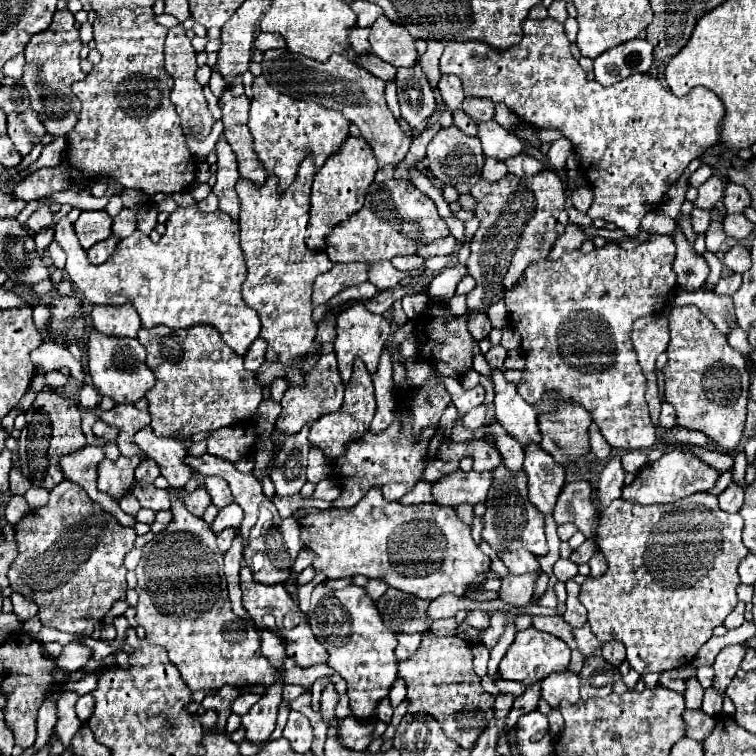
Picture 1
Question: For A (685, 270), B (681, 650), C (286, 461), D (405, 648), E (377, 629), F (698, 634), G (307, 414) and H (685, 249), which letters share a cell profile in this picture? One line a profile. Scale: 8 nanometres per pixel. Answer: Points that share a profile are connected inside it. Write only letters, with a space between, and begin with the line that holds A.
A H
B F
C
D
E
G

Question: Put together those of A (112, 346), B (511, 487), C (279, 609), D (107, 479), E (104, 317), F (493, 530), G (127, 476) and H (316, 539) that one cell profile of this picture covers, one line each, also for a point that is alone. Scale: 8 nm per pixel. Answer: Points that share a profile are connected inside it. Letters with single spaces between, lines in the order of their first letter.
A
B F
C
D G
E
H

